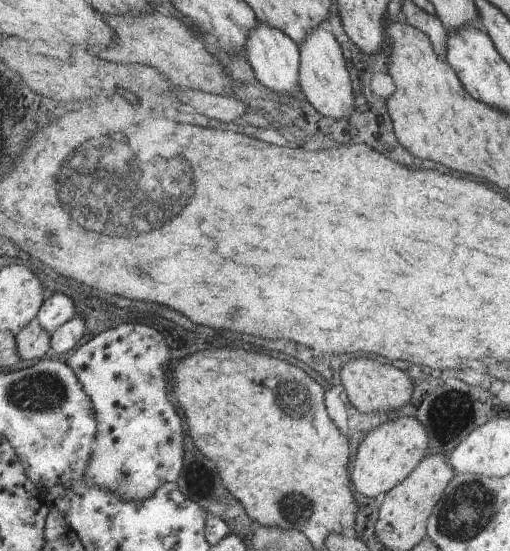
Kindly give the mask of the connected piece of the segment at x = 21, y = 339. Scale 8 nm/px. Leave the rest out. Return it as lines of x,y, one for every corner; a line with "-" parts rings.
35,318
27,327
16,334
16,344
20,359
43,359
52,348
52,337

